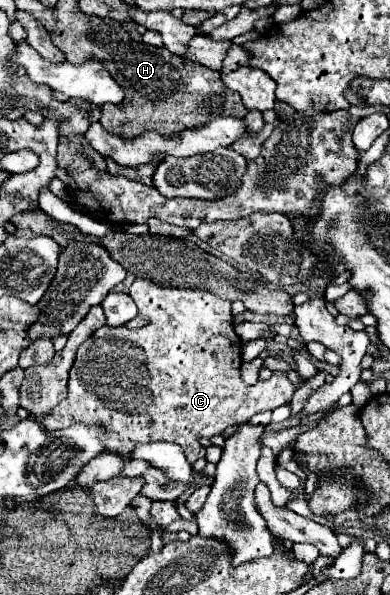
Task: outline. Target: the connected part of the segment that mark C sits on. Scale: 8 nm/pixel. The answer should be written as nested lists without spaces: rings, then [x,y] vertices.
[[[136,278],[130,286],[130,296],[138,306],[138,314],[152,318],[152,322],[142,329],[132,330],[124,326],[104,326],[80,344],[70,370],[68,398],[42,420],[48,432],[64,430],[72,424],[104,426],[108,434],[104,448],[124,460],[130,458],[136,444],[166,440],[182,446],[186,460],[194,464],[206,454],[206,448],[200,446],[200,438],[222,434],[228,426],[244,422],[258,412],[274,410],[292,400],[294,384],[286,378],[286,372],[274,372],[270,382],[258,382],[254,386],[246,386],[242,382],[240,338],[234,332],[230,300],[222,300],[220,296],[196,288],[158,286],[148,278]]]

